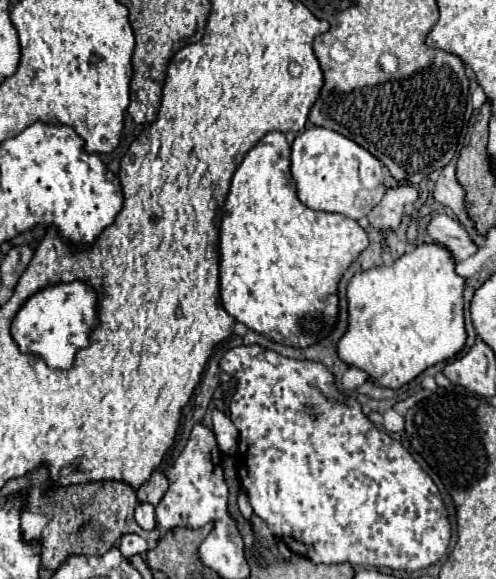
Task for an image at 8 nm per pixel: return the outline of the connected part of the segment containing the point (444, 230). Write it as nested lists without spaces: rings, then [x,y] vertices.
[[[439,214],[431,220],[427,226],[427,236],[449,248],[457,262],[463,262],[477,252],[477,244],[471,240],[467,230],[459,224],[459,220],[449,218],[447,214]]]

